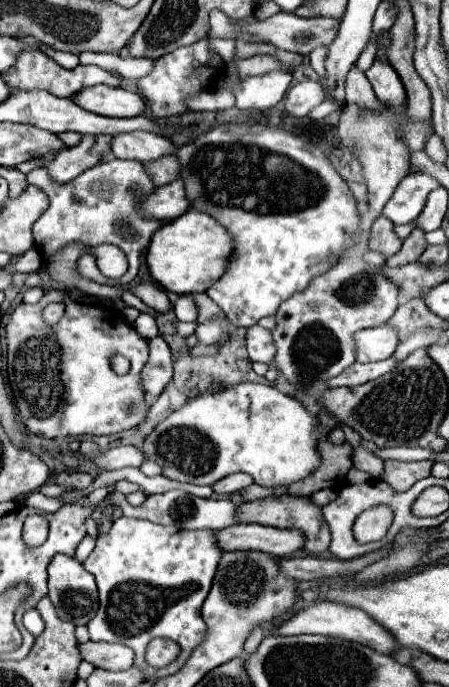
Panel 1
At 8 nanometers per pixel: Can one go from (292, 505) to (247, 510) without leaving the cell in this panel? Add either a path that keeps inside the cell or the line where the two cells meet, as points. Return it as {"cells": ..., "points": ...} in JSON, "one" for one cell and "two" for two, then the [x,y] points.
{"cells":"one","points":[[269,509]]}

